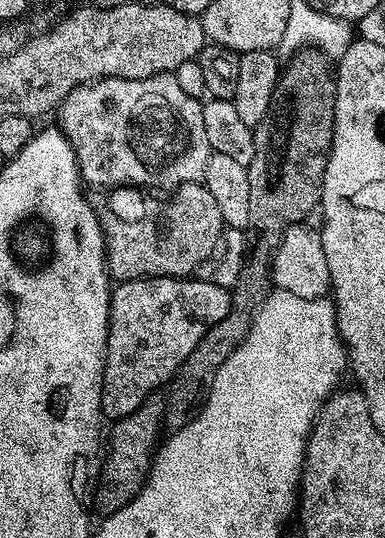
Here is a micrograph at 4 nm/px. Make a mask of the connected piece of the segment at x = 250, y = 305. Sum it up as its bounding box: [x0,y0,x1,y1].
[165,47,337,430]

